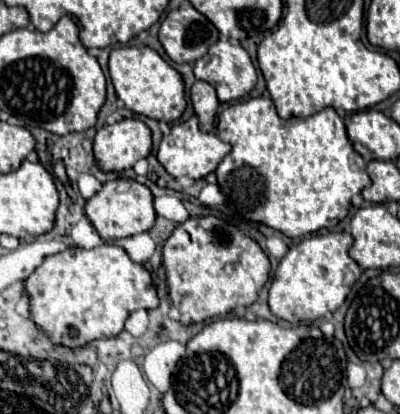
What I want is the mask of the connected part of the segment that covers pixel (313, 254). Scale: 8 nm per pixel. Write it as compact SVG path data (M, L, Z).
M323 228L292 245L286 257L280 261L270 285L270 311L278 319L284 319L292 325L314 321L324 317L326 313L336 311L362 273L359 265L348 255L352 243L352 235Z

